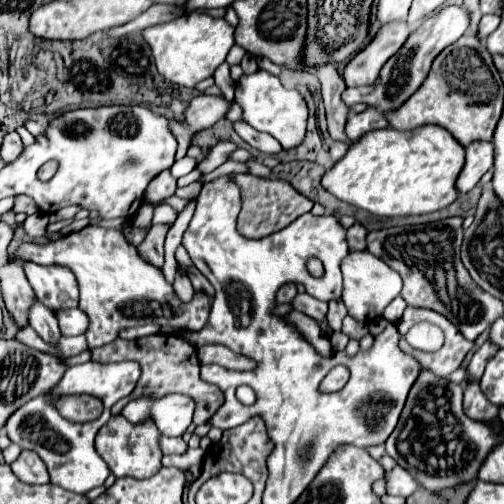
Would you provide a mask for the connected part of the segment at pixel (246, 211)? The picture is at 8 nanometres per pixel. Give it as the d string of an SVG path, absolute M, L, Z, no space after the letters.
M234 174L232 178L238 182L238 186L242 188L242 196L244 196L242 212L238 216L240 234L246 234L252 238L268 236L272 232L286 228L286 224L292 224L294 218L310 212L314 206L312 200L296 192L290 184L286 184L286 180L278 180L278 178L268 180L268 178L258 178L252 174Z

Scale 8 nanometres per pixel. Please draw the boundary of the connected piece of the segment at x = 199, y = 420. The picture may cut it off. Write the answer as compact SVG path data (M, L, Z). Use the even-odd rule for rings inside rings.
M156 334L156 336L146 336L138 340L114 340L114 344L106 344L106 348L94 348L91 350L91 359L101 363L122 362L122 360L134 360L140 364L140 380L134 388L134 392L122 400L118 400L112 406L112 414L120 414L120 410L134 398L140 396L150 396L150 398L162 398L172 392L180 394L190 394L194 396L198 410L194 414L194 424L204 424L210 420L210 416L216 414L216 410L224 404L224 396L220 388L214 388L212 384L206 384L200 378L200 362L196 356L196 348L184 340L180 334Z

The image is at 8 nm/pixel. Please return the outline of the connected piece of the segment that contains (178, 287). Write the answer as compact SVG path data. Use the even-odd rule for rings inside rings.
M176 274L174 292L176 292L176 296L178 296L182 302L190 302L190 300L192 300L194 290L192 290L192 284L190 284L190 280L188 280L186 274Z

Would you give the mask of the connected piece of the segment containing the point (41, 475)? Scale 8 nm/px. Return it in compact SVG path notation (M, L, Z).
M24 450L20 454L20 458L12 464L12 472L26 484L48 484L50 482L44 462L40 460L36 452L30 452L30 450Z

